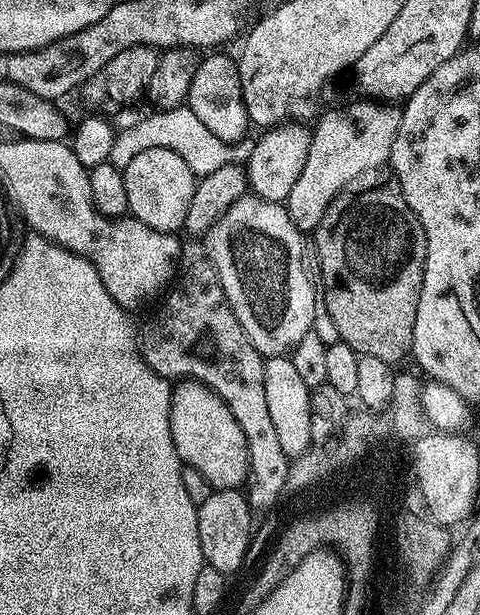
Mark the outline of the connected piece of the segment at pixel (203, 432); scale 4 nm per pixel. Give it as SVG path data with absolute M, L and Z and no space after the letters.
M180 380L172 387L170 432L184 466L206 476L213 490L234 490L248 481L248 445L234 412L203 382Z

